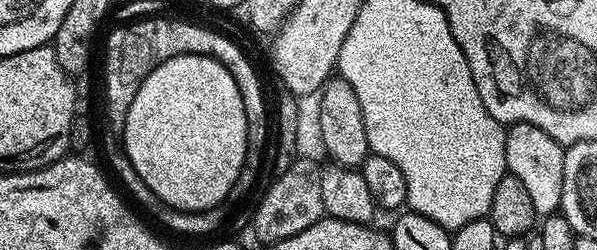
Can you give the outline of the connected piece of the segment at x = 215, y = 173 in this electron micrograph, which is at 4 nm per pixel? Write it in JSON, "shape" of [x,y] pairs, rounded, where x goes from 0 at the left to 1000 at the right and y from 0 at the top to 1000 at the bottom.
{"shape":[[[307,220],[265,260],[265,276],[238,324],[238,356],[231,356],[221,392],[204,520],[204,592],[231,708],[271,808],[298,840],[345,844],[370,824],[384,792],[419,636],[419,512],[399,340],[382,268],[348,220]]]}

